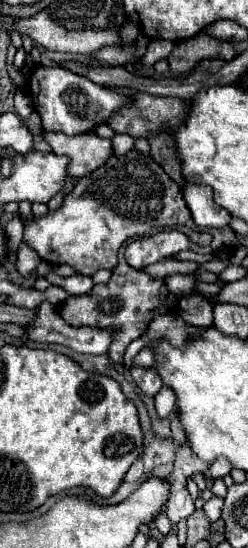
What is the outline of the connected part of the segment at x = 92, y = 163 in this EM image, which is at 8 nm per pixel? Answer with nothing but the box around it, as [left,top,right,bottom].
[42,131,112,177]

